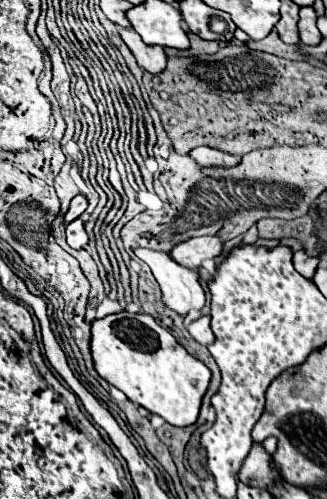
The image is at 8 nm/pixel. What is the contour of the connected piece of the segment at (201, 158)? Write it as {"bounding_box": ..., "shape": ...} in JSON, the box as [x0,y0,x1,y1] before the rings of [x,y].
{"bounding_box":[190,147,240,167],"shape":[[[196,147],[190,151],[190,157],[198,163],[198,167],[234,167],[240,163],[238,155],[228,155],[210,147]]]}

